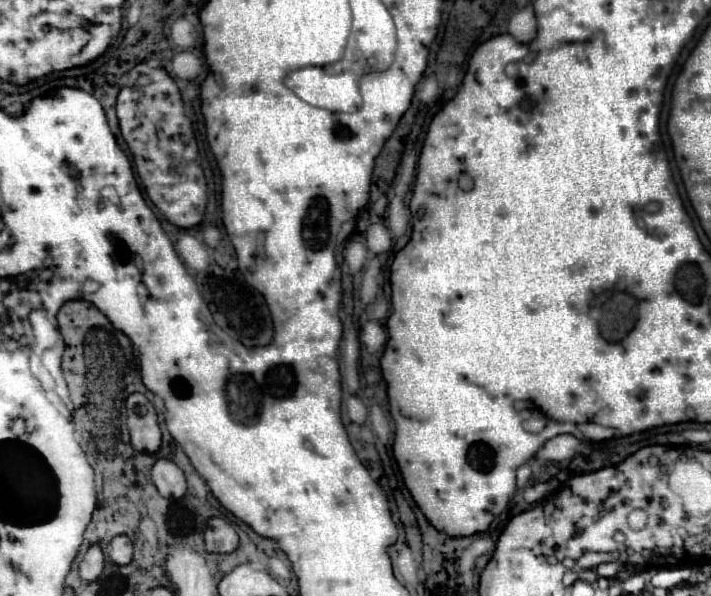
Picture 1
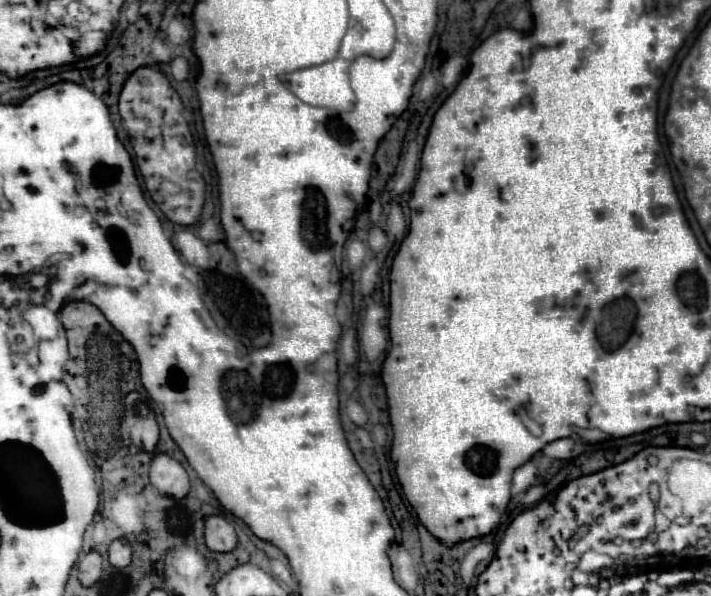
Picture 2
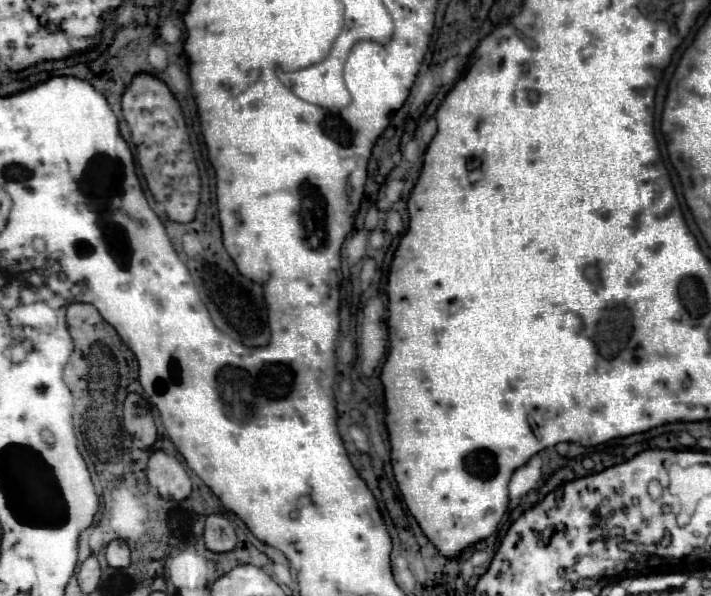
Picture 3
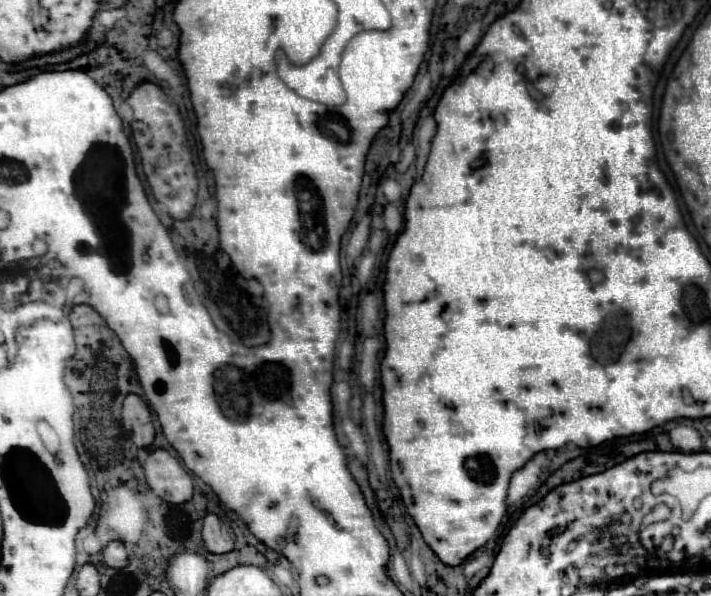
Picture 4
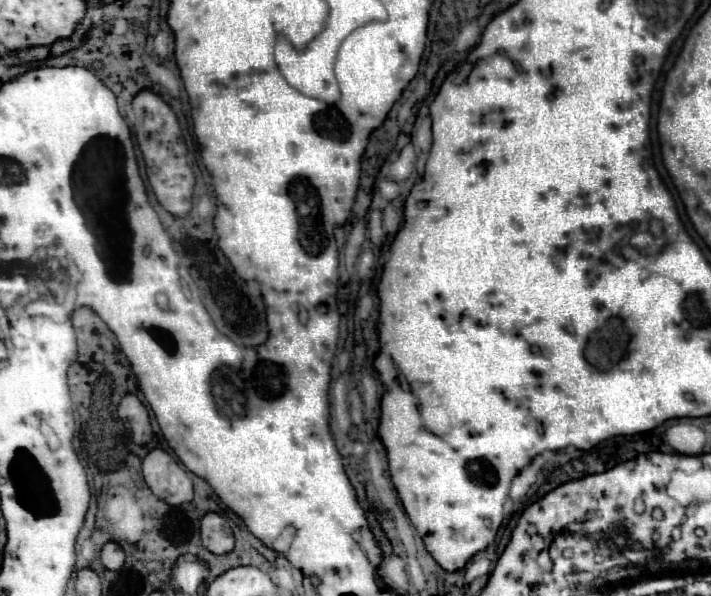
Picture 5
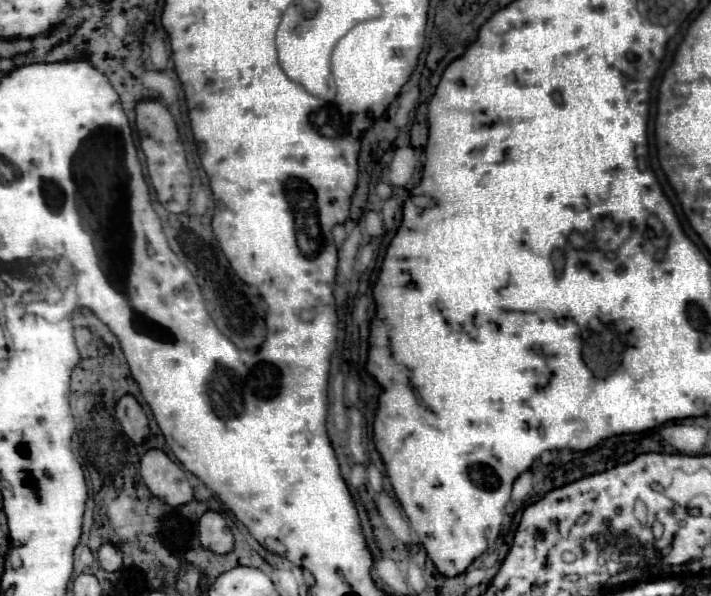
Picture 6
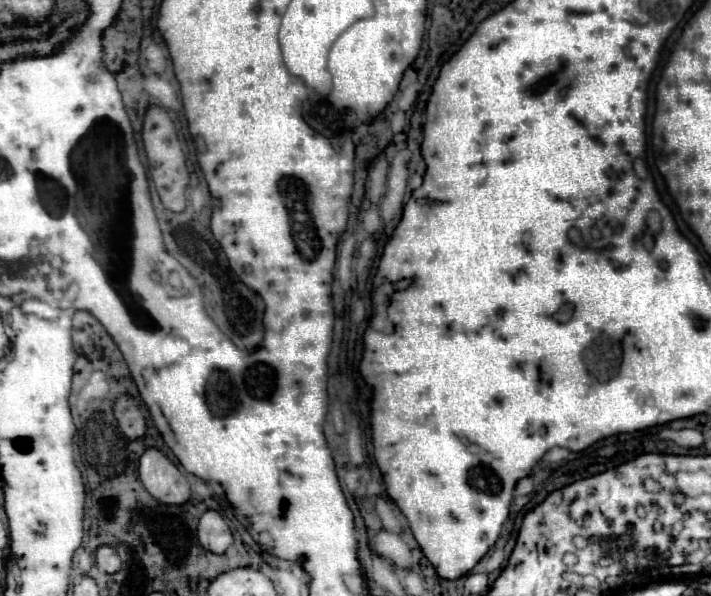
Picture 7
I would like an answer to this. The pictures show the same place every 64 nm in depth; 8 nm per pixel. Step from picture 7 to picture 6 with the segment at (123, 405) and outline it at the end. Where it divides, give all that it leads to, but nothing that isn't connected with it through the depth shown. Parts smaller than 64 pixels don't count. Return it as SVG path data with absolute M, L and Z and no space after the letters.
M124 396L118 400L116 404L116 418L120 420L124 432L128 434L128 438L132 438L132 442L140 444L150 436L150 428L148 428L148 418L142 410L142 406L138 404L138 400L134 396Z

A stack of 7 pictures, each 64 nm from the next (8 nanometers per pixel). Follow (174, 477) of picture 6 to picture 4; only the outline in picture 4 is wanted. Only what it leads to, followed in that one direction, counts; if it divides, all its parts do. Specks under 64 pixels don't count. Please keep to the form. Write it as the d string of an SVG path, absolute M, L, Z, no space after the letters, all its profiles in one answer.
M154 450L144 462L148 486L164 502L182 504L192 498L192 478L166 450Z

